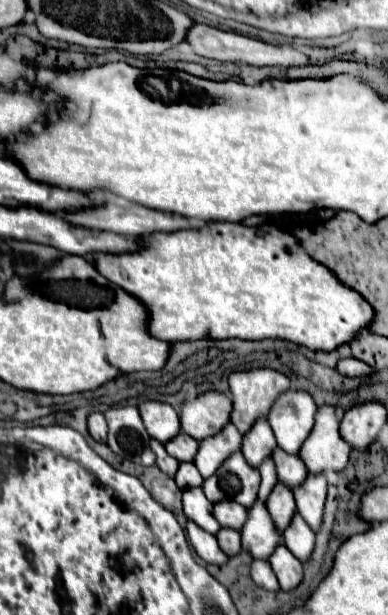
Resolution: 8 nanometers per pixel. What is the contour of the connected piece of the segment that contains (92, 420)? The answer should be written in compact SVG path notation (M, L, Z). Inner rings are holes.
M91 412L87 418L87 428L93 440L97 442L105 442L107 440L107 422L103 418L101 412Z

